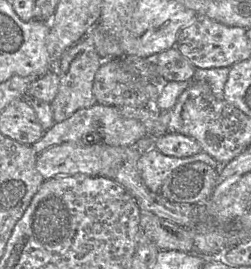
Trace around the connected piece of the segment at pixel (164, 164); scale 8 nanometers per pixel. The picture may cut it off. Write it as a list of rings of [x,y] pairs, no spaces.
[[[155,147],[142,153],[137,167],[145,185],[151,191],[159,193],[164,181],[175,169],[194,162],[203,162],[216,169],[221,167],[213,157],[205,152],[177,158],[166,156]]]

